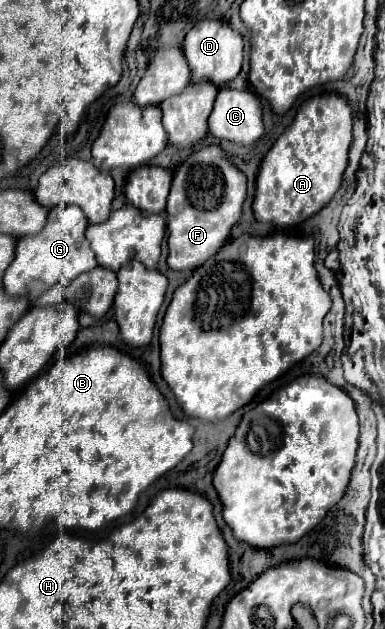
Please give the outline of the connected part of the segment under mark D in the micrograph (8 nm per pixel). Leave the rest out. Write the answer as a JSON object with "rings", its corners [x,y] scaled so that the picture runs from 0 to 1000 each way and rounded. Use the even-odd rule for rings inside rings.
{"rings":[[[519,32],[483,54],[473,79],[499,111],[499,130],[545,127],[561,137],[582,137],[597,127],[608,127],[623,114],[634,92],[634,57],[603,48],[603,41],[587,32]]]}

